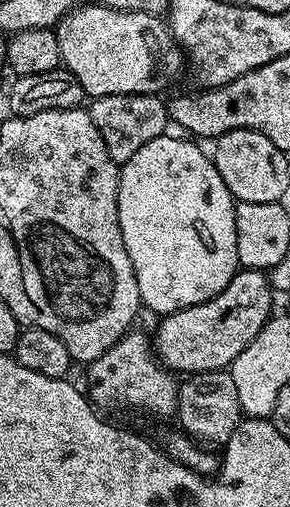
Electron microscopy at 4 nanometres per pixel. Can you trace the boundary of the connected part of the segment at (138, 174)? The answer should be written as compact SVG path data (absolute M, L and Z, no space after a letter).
M164 133L149 145L141 145L129 161L122 164L119 173L119 196L117 205L119 206L119 224L121 225L121 237L125 241L125 249L129 253L129 261L133 261L133 273L137 277L137 289L139 290L139 302L144 308L156 311L156 316L162 317L172 315L174 311L189 309L193 305L201 305L213 297L217 297L229 285L236 271L240 270L239 258L237 257L237 225L235 224L235 198L225 189L225 181L221 181L221 173L217 173L214 158L207 155L198 147L198 142L190 138L174 139L171 133Z

